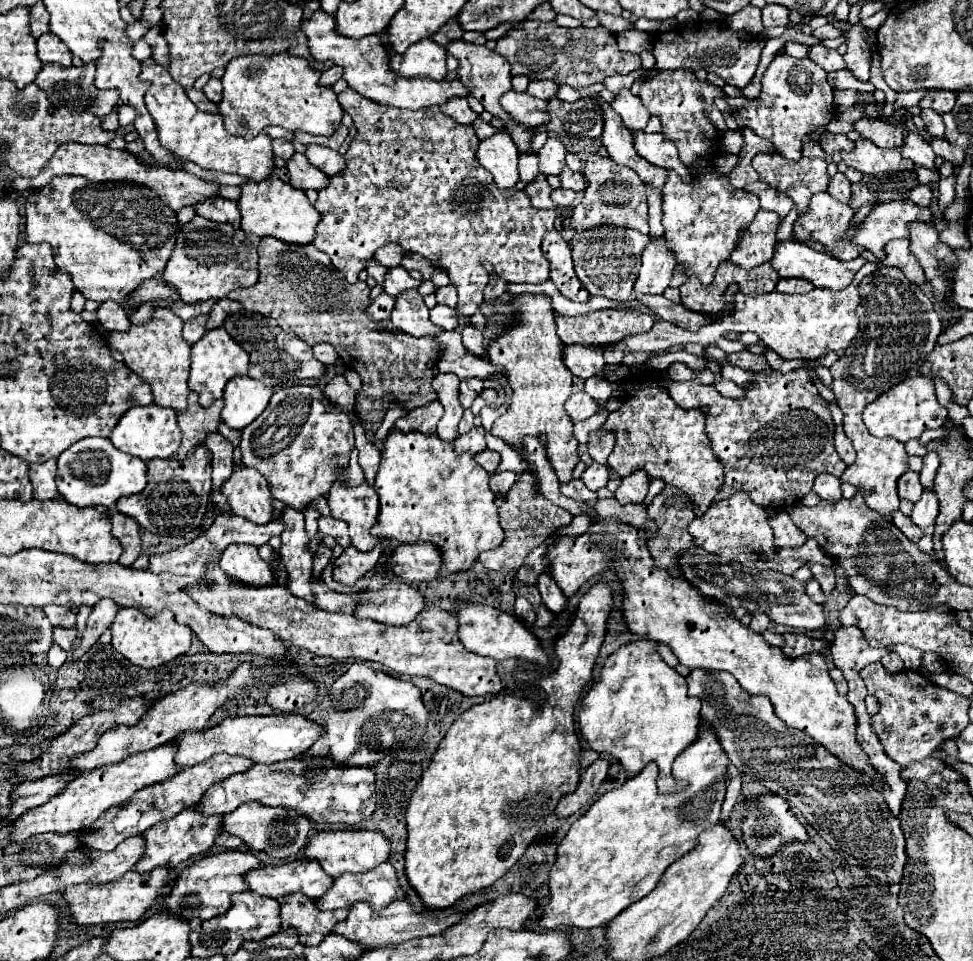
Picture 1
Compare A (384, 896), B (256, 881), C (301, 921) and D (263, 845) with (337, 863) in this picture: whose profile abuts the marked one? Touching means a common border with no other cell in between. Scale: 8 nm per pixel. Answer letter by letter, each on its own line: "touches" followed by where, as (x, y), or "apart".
A: touches (360, 871)
B: touches (319, 865)
C: apart
D: touches (304, 847)

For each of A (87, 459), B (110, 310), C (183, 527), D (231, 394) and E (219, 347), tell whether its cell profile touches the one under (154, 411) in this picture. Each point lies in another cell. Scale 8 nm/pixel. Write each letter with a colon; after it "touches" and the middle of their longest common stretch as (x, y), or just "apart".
A: touches (126, 452)
B: apart
C: touches (160, 458)
D: apart
E: apart

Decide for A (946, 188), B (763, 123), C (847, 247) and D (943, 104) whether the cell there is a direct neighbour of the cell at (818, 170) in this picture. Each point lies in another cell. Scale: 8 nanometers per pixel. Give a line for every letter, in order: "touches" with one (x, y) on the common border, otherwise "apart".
A: apart
B: touches (786, 157)
C: touches (810, 201)
D: apart

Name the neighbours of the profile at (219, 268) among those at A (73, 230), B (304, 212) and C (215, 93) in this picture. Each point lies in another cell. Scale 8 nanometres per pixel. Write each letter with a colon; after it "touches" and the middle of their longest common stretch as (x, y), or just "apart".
A: touches (172, 248)
B: touches (250, 234)
C: apart

